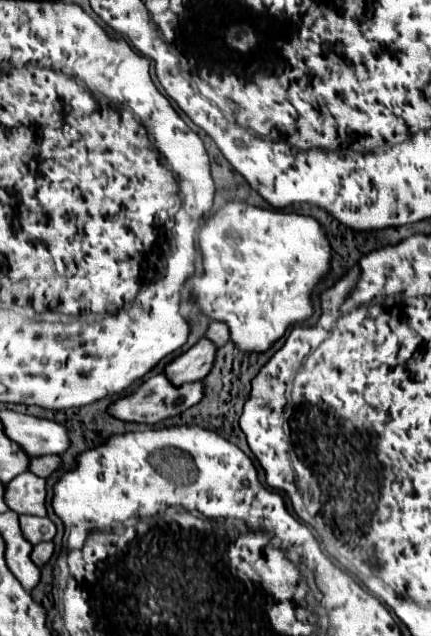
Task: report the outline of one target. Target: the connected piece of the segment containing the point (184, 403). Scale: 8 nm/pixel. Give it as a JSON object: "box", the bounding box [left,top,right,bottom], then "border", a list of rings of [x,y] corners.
{"box":[107,375,203,425],"border":[[[155,375],[155,377],[147,379],[141,387],[137,387],[131,395],[125,395],[125,397],[113,401],[107,409],[107,413],[119,421],[125,421],[125,423],[149,423],[149,425],[153,425],[153,423],[159,423],[167,417],[183,413],[191,405],[199,403],[201,397],[203,397],[201,383],[185,383],[183,387],[175,389],[175,387],[171,387],[171,383],[167,381],[165,375]]]}

